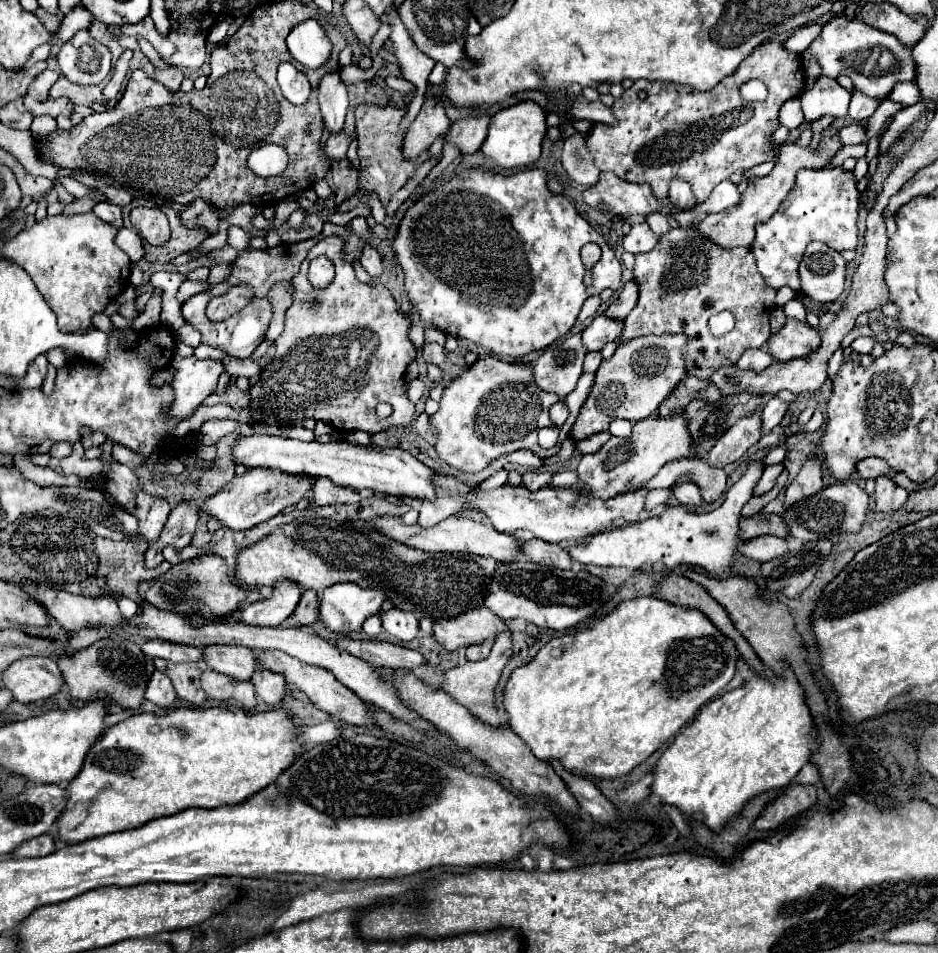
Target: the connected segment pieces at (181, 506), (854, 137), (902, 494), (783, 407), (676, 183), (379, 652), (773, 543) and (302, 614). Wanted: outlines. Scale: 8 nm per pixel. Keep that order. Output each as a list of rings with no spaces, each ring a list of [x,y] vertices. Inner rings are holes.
[[[195,499],[189,501],[181,501],[173,507],[173,511],[169,513],[169,519],[159,535],[159,539],[147,549],[145,553],[145,561],[147,567],[157,567],[163,561],[163,549],[167,545],[173,545],[175,549],[183,549],[189,545],[193,533],[195,533],[195,525],[199,519],[199,503]]]
[[[853,123],[849,127],[843,127],[839,131],[839,137],[841,137],[841,143],[845,143],[845,145],[859,145],[859,143],[867,145],[867,141],[869,141],[867,139],[867,129],[861,123]]]
[[[879,475],[875,479],[877,489],[875,489],[875,507],[877,511],[897,511],[905,505],[907,491],[899,487],[891,477]]]
[[[773,397],[763,409],[761,409],[761,421],[763,421],[763,431],[771,431],[775,425],[779,425],[789,409],[789,403]]]
[[[673,179],[669,183],[669,199],[673,199],[673,203],[677,203],[677,205],[693,205],[695,203],[691,185],[683,179]]]
[[[341,637],[337,639],[337,647],[367,661],[373,667],[411,671],[425,663],[425,657],[419,651],[393,645],[393,643],[385,643],[385,641],[357,641],[351,637]]]
[[[759,535],[759,537],[753,537],[739,545],[741,555],[745,555],[753,561],[759,561],[759,563],[775,559],[777,555],[783,555],[785,551],[787,551],[785,539],[775,537],[775,535]]]
[[[305,589],[303,597],[293,613],[293,619],[301,625],[313,625],[319,619],[319,593],[317,591]]]

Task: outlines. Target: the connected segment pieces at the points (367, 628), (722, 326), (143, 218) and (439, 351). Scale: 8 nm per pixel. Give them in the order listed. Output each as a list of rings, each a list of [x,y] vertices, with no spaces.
[[[371,615],[369,619],[365,619],[365,623],[363,623],[363,631],[365,631],[367,635],[371,635],[371,637],[375,637],[375,635],[379,635],[379,633],[383,631],[383,627],[381,627],[381,619],[379,619],[379,615]]]
[[[723,311],[723,313],[717,313],[717,315],[711,316],[708,325],[710,332],[719,337],[734,328],[735,319],[732,313],[729,313],[729,311]]]
[[[137,207],[131,211],[131,223],[150,245],[161,246],[167,241],[169,222],[161,209]]]
[[[425,343],[423,349],[421,349],[421,353],[423,353],[423,359],[427,363],[441,365],[445,361],[445,349],[441,345],[437,345],[437,343]]]

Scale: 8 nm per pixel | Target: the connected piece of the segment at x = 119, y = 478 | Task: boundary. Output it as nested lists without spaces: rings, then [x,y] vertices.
[[[117,461],[109,463],[107,469],[107,493],[117,499],[123,507],[127,507],[129,513],[133,513],[133,499],[139,491],[139,481],[137,475],[127,467]]]

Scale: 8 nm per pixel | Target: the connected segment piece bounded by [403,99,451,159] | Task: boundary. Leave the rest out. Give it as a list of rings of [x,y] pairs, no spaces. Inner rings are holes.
[[[425,99],[419,115],[415,117],[415,121],[411,123],[405,135],[405,143],[403,143],[405,159],[419,157],[423,151],[427,151],[439,135],[449,131],[449,123],[451,121],[447,119],[441,101]]]

